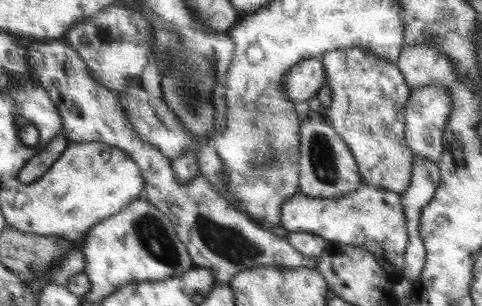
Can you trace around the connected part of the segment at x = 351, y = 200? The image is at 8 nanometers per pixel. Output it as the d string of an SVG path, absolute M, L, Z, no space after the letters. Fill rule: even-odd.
M362 179L353 192L330 198L312 198L304 193L292 195L282 204L280 226L288 232L309 232L326 241L365 247L376 257L378 264L393 276L405 267L409 236L400 193L376 188Z

